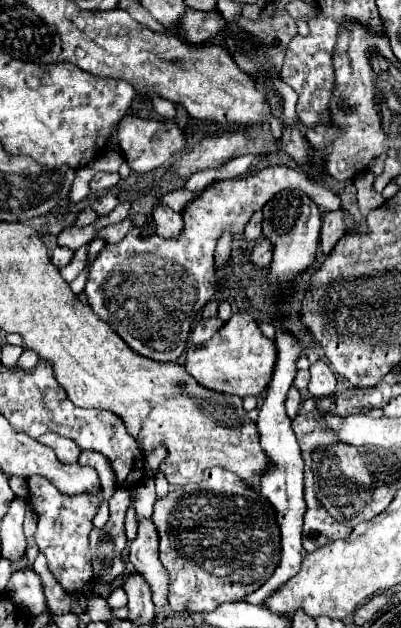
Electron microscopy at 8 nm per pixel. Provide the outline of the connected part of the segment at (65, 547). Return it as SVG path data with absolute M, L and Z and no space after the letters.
M30 476L28 478L28 498L38 516L38 530L34 534L38 548L46 554L48 568L54 578L62 584L68 594L82 592L94 580L88 534L94 528L92 520L98 514L104 494L62 494L48 478Z

